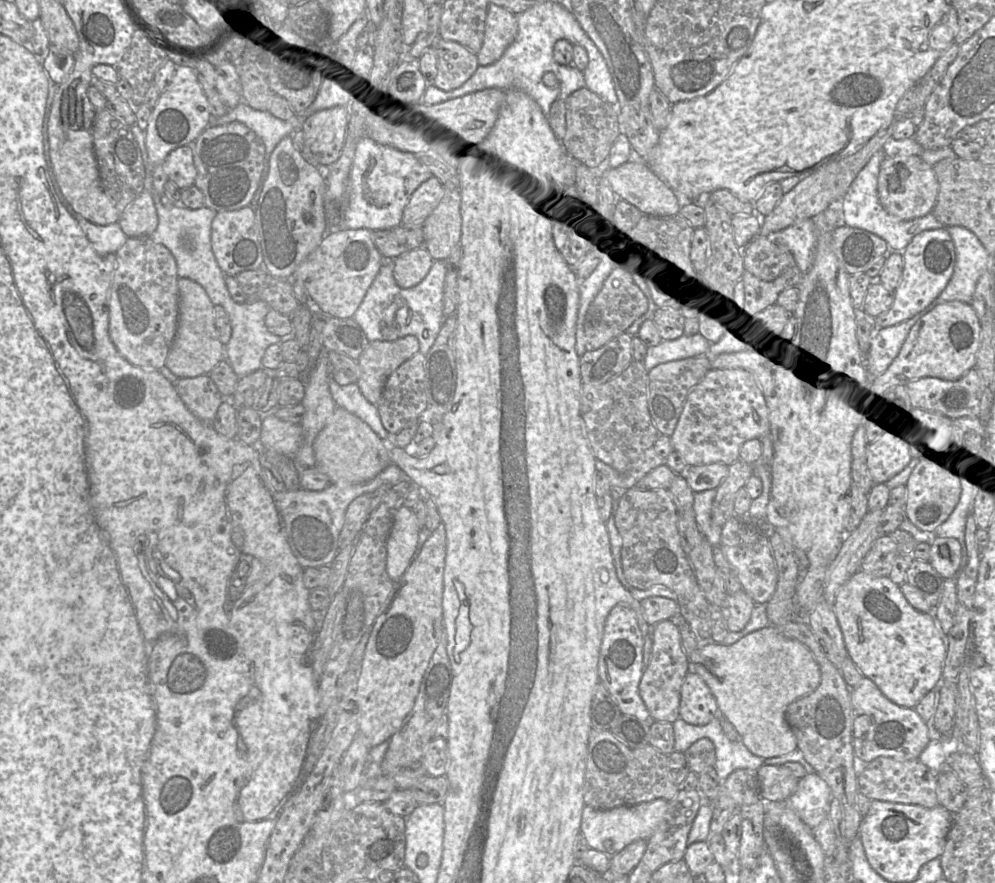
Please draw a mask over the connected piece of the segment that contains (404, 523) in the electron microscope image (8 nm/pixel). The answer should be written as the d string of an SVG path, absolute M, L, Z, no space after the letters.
M400 507L386 541L386 571L393 582L403 576L413 560L419 530L412 510Z

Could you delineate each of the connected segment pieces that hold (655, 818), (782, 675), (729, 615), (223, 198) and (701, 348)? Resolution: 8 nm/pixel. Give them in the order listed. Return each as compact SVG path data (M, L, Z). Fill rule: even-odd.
M662 798L631 806L618 806L610 810L598 810L585 805L580 832L591 849L613 856L636 840L648 840L662 821L668 805L669 802Z
M773 625L753 631L732 645L724 645L723 643L715 643L713 641L702 641L700 647L690 655L689 672L694 672L702 677L717 701L719 715L726 718L735 727L741 736L741 742L743 742L751 753L764 759L769 759L786 755L797 749L796 736L785 718L786 709L792 702L814 692L821 682L821 672L818 663L811 651L800 641L785 637Z
M744 590L728 594L720 607L728 630L738 632L744 629L750 620L755 604Z
M234 121L222 126L208 126L191 144L196 168L195 186L204 196L204 206L216 212L239 210L250 204L264 166L265 146L262 139L246 125Z
M701 332L683 334L679 338L662 340L658 345L648 347L643 362L649 371L662 363L706 354L710 345L711 342Z

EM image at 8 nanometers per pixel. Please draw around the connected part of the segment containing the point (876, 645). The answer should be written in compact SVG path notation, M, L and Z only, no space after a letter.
M862 570L856 572L838 591L834 611L850 657L864 677L869 678L893 703L915 708L921 699L943 679L947 654L947 635L940 630L931 613L916 610L905 598L900 585L888 576L873 576Z

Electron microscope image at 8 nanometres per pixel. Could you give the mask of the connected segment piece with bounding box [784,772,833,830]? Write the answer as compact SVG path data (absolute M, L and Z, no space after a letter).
M815 772L799 779L795 792L784 801L813 830L829 817L832 798L829 785Z

